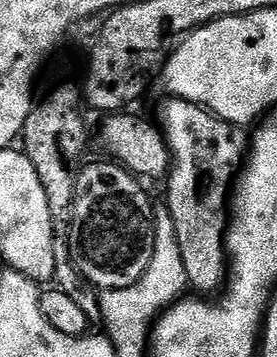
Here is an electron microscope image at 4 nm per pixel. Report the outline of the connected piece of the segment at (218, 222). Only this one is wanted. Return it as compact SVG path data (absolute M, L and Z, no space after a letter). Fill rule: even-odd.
M181 96L170 98L158 110L158 118L156 117L157 125L160 127L160 133L165 141L166 149L170 155L170 172L164 179L166 185L166 210L168 213L168 221L174 225L174 235L176 240L180 240L180 252L184 256L184 268L186 269L186 280L191 287L194 286L198 290L203 290L203 295L210 296L215 292L223 289L224 283L228 278L228 251L226 248L226 231L228 229L228 199L232 194L232 187L235 185L236 179L239 177L240 171L243 169L244 163L248 158L248 134L243 127L235 126L232 122L226 122L223 118L217 118L216 115L211 114L204 106L199 106L196 102L190 102L188 99ZM198 182L206 182L202 186L202 194L198 194Z

